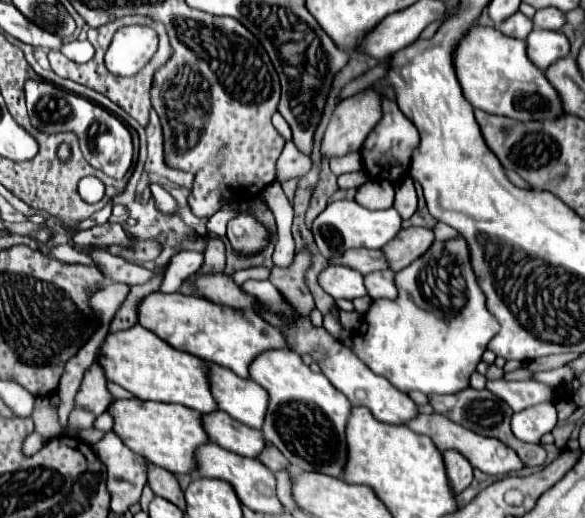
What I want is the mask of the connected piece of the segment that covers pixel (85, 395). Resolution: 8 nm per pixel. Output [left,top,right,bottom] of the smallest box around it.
[76,361,114,415]

